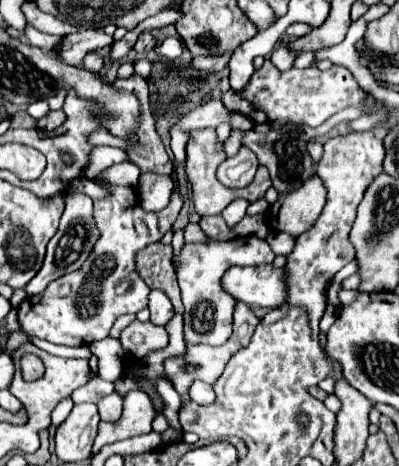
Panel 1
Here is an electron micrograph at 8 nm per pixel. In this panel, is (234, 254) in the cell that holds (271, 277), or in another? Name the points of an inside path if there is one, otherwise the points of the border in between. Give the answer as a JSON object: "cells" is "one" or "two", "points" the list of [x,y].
{"cells":"two","points":[[236,301],[231,296],[231,294],[229,294],[223,288],[222,279],[224,273],[233,266],[258,266],[259,264],[273,263]]}

